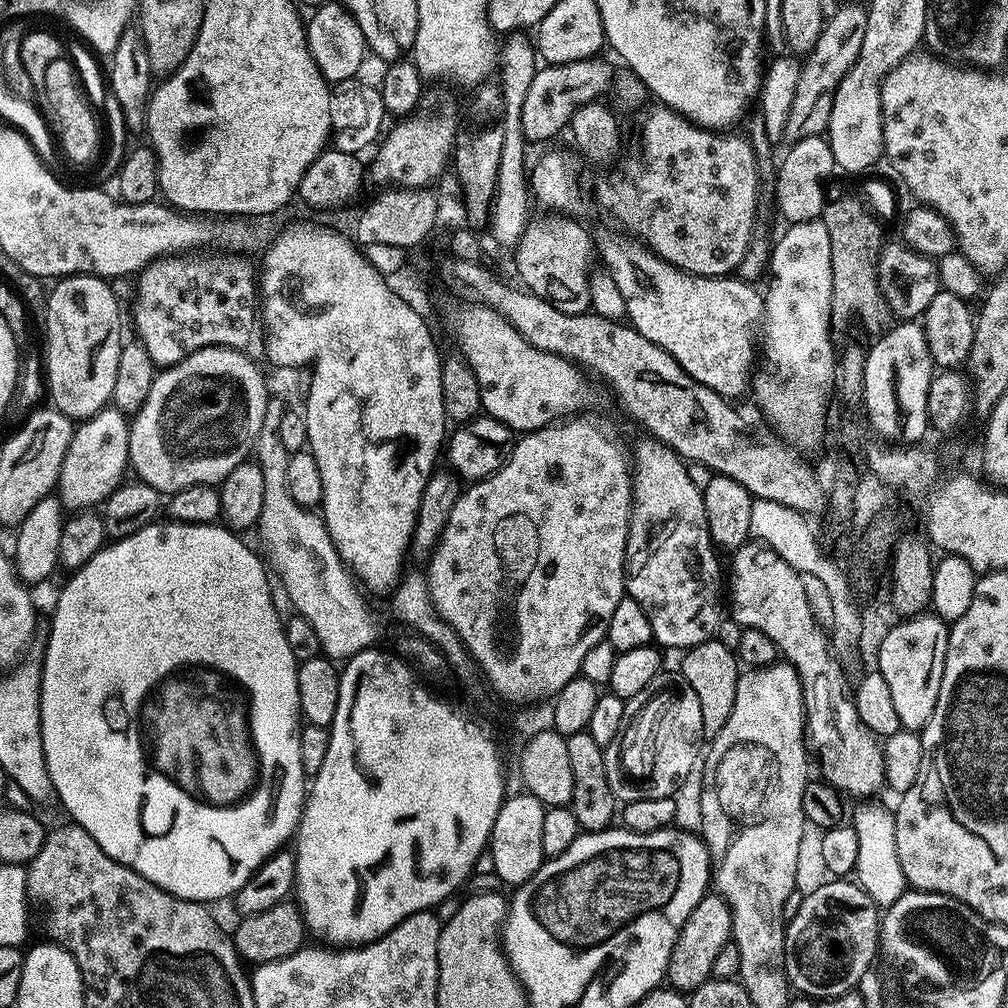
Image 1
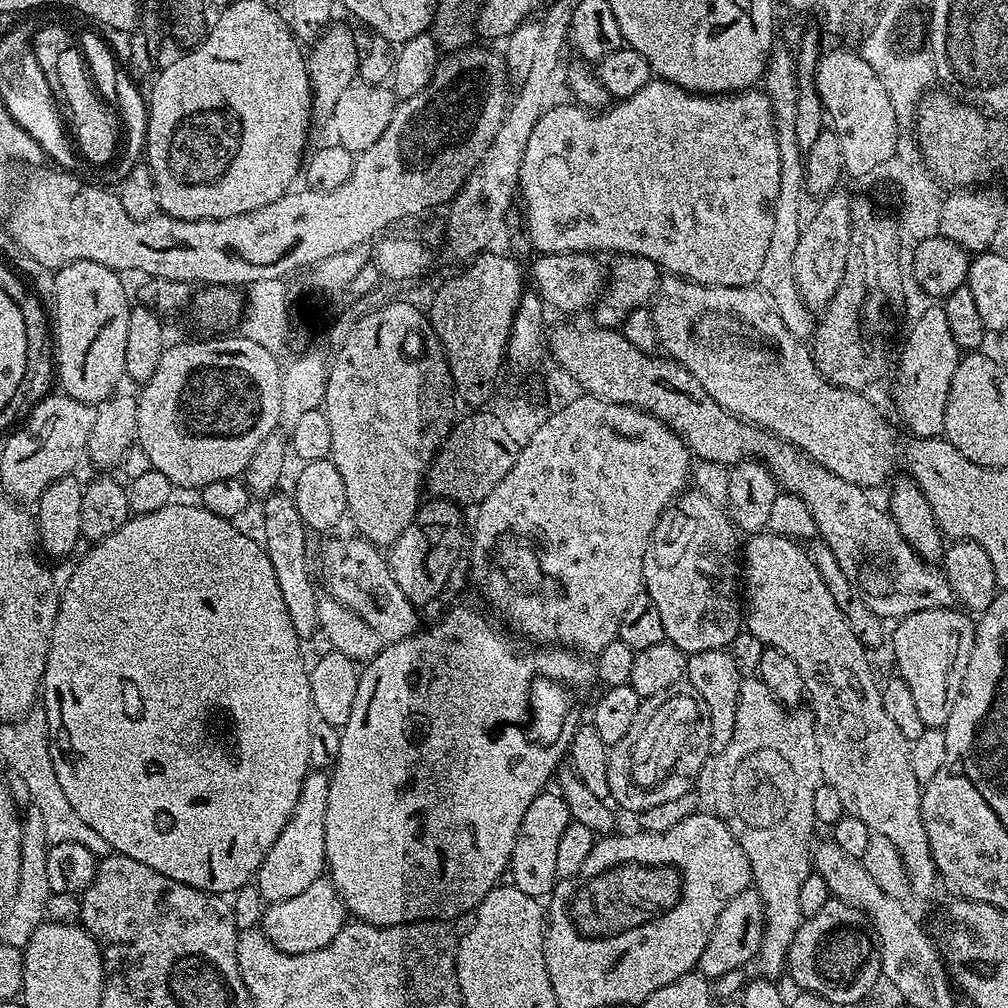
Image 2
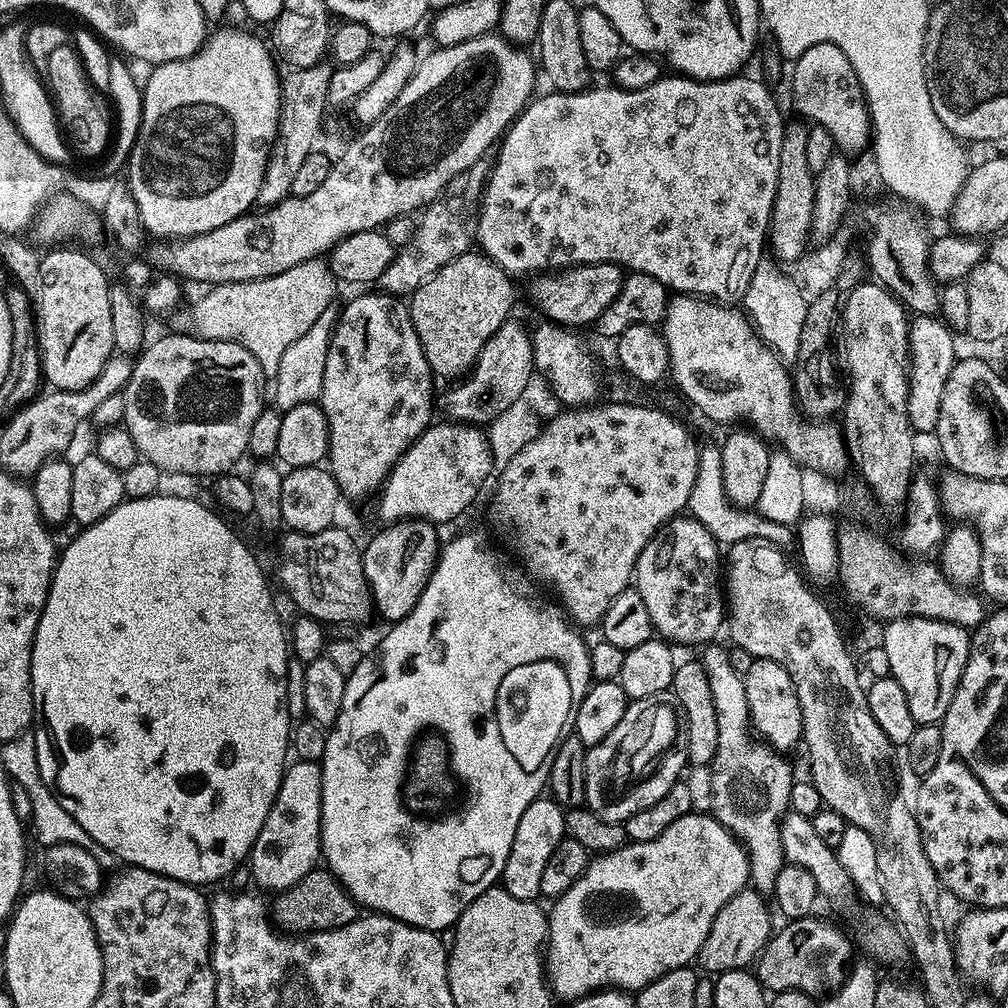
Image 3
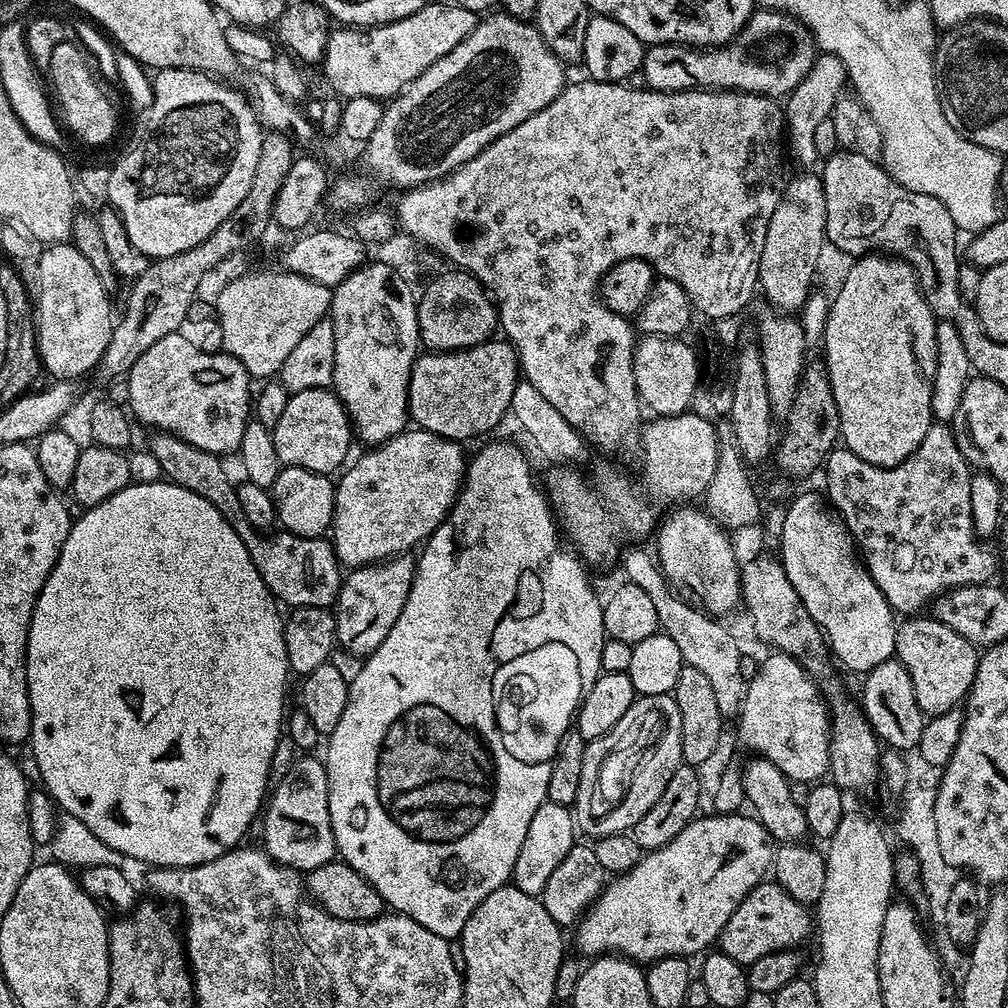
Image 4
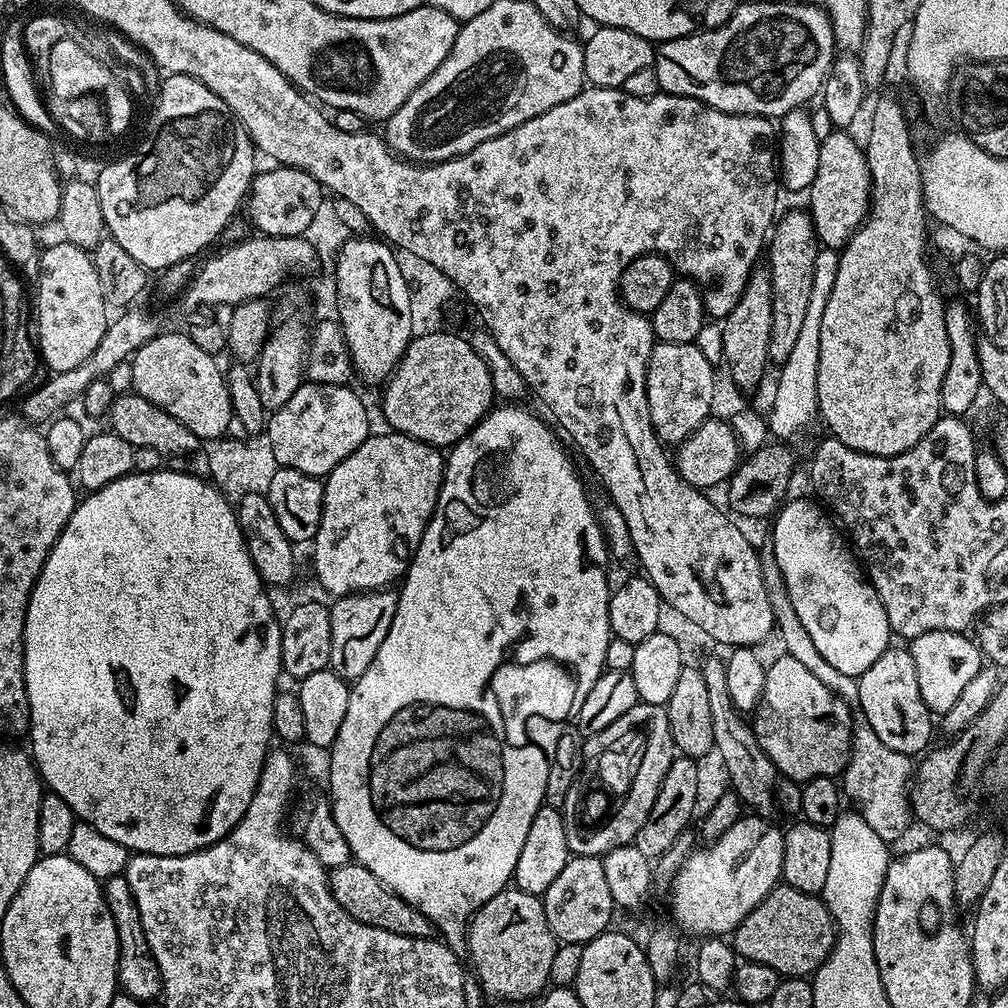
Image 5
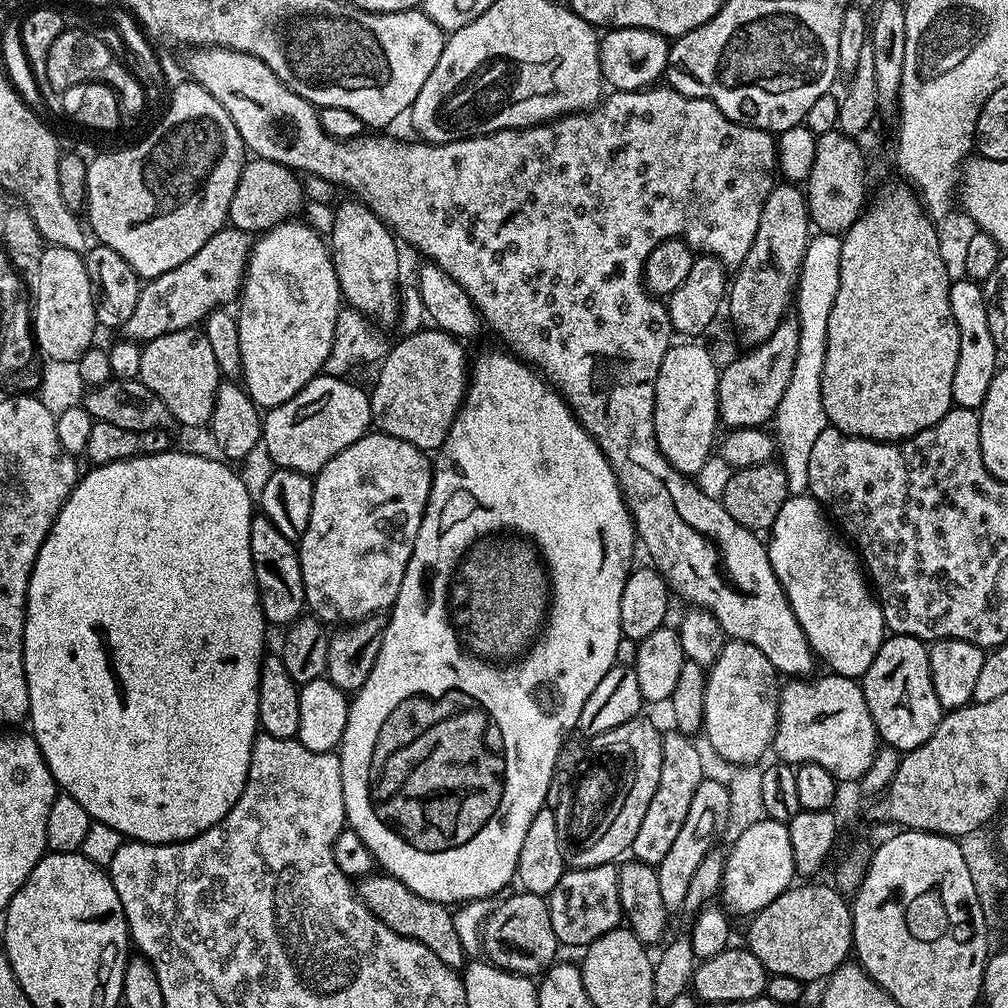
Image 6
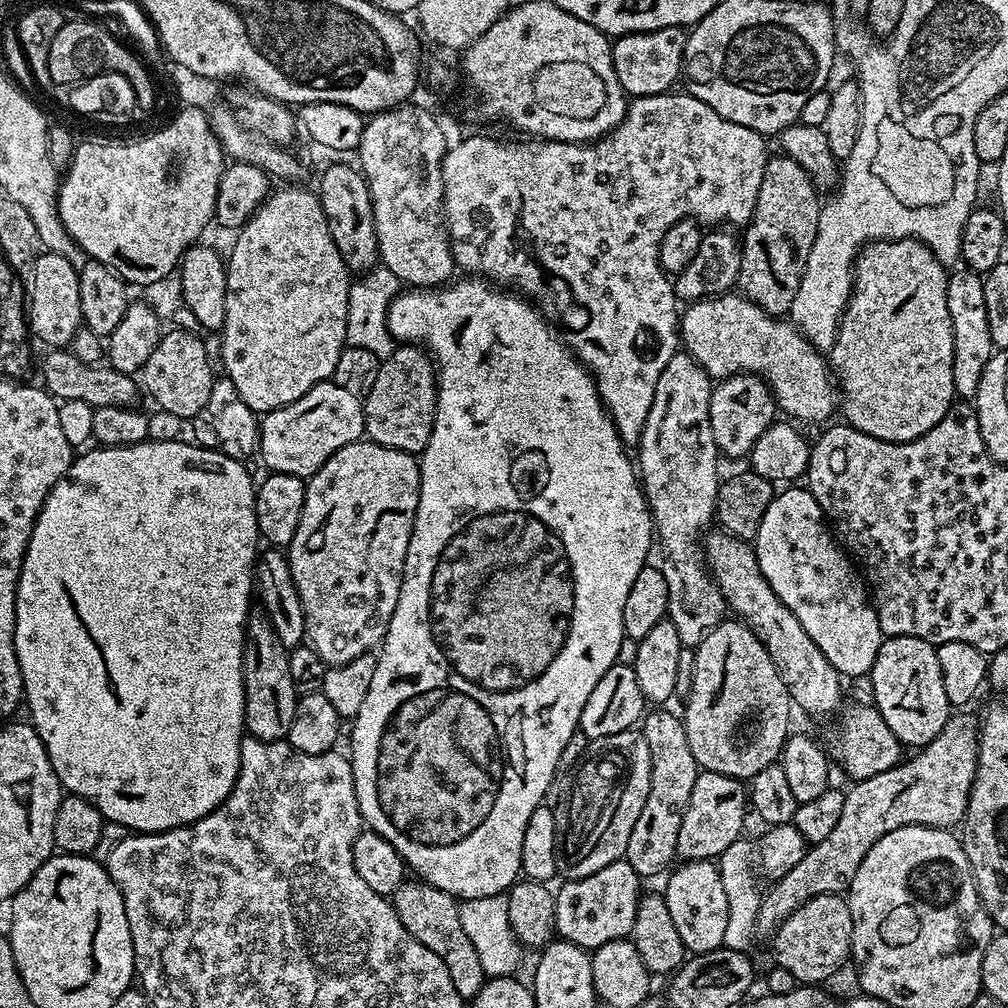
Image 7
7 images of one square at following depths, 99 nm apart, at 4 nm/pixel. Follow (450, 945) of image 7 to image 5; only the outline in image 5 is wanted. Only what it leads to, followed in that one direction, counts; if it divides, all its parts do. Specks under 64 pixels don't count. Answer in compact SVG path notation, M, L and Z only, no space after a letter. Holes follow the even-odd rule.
M349 862L331 869L328 872L328 885L338 906L342 906L342 910L346 910L346 914L350 914L350 918L354 918L366 926L390 930L390 934L402 934L403 936L428 938L433 935L434 927L426 918L426 914L422 914L422 910L418 910L407 904L402 898L398 898L398 894L394 894L385 884L378 882L378 878L374 878L374 874L370 874L370 870L366 870L366 866Z

